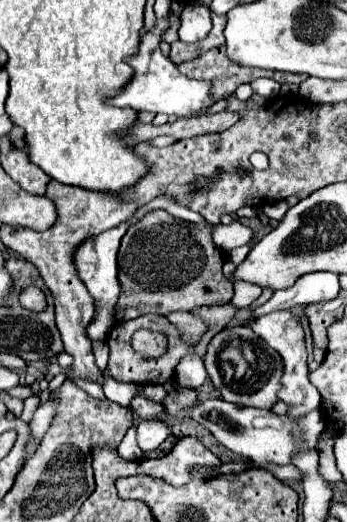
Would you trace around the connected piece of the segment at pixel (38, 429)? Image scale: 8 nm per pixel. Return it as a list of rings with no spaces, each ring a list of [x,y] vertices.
[[[49,393],[47,401],[39,405],[39,409],[35,411],[33,419],[29,421],[29,431],[31,431],[33,439],[37,439],[37,441],[41,441],[41,439],[43,439],[45,431],[49,429],[49,423],[53,421],[55,411],[57,411],[57,397],[55,397],[53,393]]]

